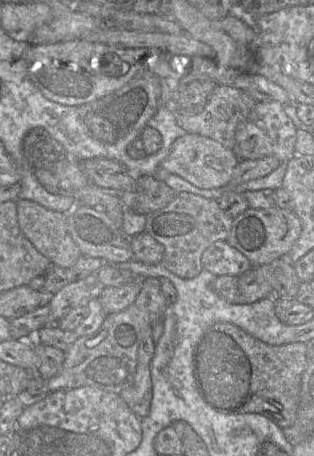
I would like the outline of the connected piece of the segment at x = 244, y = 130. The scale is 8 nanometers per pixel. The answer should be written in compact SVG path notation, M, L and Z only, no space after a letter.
M259 101L246 121L239 125L236 134L236 147L233 150L240 160L261 159L274 156L282 162L295 155L298 128L286 114L284 104L278 101Z

